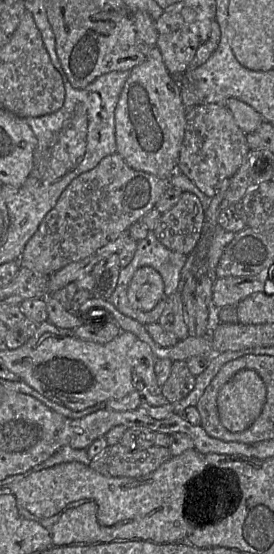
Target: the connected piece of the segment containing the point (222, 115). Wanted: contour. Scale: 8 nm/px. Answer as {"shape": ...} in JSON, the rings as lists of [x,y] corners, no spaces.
{"shape":[[[199,104],[187,111],[177,171],[191,179],[204,194],[213,197],[221,184],[237,172],[249,151],[246,133],[236,124],[225,104]]]}

